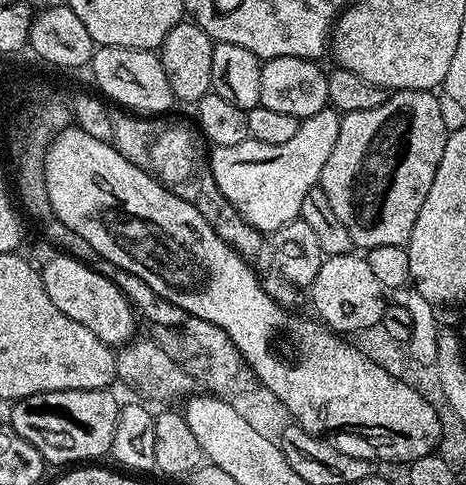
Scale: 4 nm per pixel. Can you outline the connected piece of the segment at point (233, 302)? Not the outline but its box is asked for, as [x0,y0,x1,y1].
[41,127,445,463]

